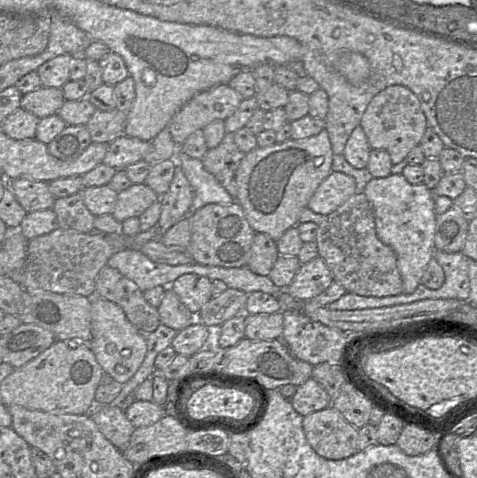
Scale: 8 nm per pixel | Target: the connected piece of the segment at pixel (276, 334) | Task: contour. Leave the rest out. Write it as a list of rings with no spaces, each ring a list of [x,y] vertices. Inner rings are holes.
[[[283,312],[245,314],[245,337],[253,341],[281,339],[284,330]]]

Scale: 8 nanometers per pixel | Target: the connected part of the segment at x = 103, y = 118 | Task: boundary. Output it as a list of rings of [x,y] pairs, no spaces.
[[[96,109],[86,123],[92,142],[111,143],[124,135],[126,119],[127,113],[120,110],[103,111]]]

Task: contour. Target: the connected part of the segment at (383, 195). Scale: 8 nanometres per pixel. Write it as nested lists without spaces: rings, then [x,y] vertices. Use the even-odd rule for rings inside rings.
[[[402,174],[373,178],[364,194],[371,203],[378,238],[396,254],[403,281],[403,293],[412,294],[421,283],[425,269],[435,253],[435,196],[424,183],[413,185]]]

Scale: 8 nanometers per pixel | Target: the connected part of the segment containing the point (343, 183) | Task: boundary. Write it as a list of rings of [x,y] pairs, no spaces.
[[[331,172],[319,185],[308,202],[307,208],[327,216],[356,194],[353,177],[341,172]]]

